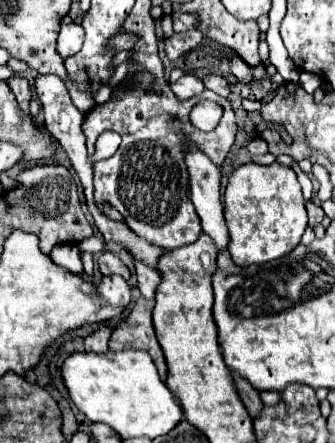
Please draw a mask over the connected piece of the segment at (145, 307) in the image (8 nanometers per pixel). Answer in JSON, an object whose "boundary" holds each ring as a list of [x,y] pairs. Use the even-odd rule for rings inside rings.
{"boundary":[[[137,299],[129,315],[115,327],[111,341],[109,341],[109,351],[125,351],[125,349],[143,349],[147,351],[157,369],[159,377],[165,383],[167,381],[167,363],[161,351],[161,345],[157,343],[153,323],[151,323],[151,311],[153,311],[155,301],[149,299]]]}

